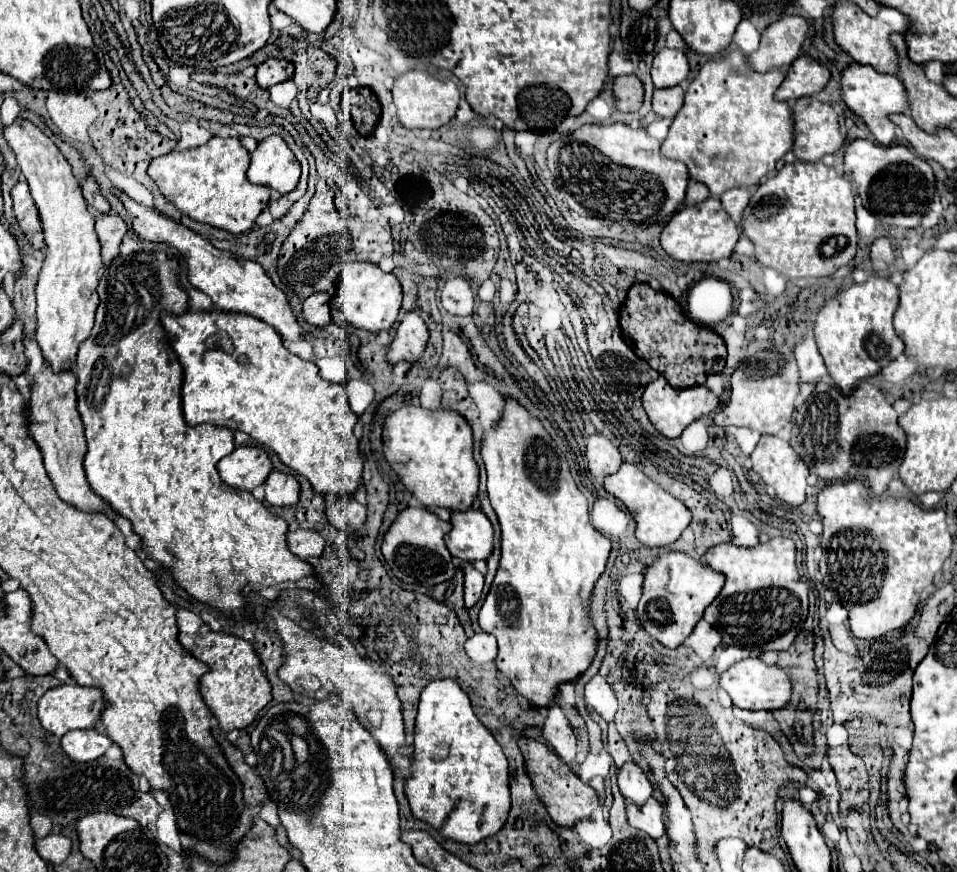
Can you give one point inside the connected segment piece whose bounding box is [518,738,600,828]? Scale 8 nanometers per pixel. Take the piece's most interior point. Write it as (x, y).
(567, 798)

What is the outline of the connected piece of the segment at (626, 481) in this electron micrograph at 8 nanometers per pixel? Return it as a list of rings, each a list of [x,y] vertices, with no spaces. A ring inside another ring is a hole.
[[[622,464],[616,474],[606,476],[604,490],[610,496],[614,496],[626,504],[626,508],[630,510],[630,514],[636,520],[636,538],[648,548],[668,546],[668,544],[676,542],[692,520],[690,510],[680,500],[676,500],[666,490],[662,490],[656,482],[652,482],[644,472],[640,472],[632,464]]]

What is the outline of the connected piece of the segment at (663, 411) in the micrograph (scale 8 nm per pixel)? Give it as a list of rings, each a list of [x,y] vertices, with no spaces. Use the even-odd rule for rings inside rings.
[[[662,376],[658,380],[652,380],[644,394],[642,394],[642,404],[644,410],[650,418],[650,422],[654,424],[654,428],[666,436],[666,438],[678,438],[682,434],[682,428],[686,428],[686,424],[692,424],[694,420],[710,414],[716,410],[718,406],[718,398],[706,388],[706,386],[694,386],[694,388],[672,388]]]

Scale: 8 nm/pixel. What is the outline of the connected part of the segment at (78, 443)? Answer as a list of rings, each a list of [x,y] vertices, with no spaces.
[[[42,364],[42,368],[34,374],[34,388],[30,392],[30,398],[26,402],[26,414],[28,414],[28,432],[32,440],[36,440],[38,448],[44,456],[44,466],[54,482],[54,488],[62,500],[68,504],[74,504],[82,510],[98,510],[104,512],[106,502],[96,496],[90,490],[90,484],[84,476],[84,454],[86,454],[86,438],[84,438],[84,426],[76,410],[76,376],[72,370],[66,372],[52,372],[50,364]]]

